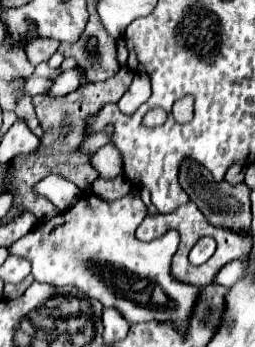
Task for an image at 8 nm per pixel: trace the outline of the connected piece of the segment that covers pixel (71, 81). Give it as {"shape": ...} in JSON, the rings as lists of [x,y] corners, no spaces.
{"shape":[[[77,69],[63,71],[63,73],[57,77],[55,85],[51,87],[51,95],[67,95],[67,93],[71,93],[71,91],[77,91],[77,89],[81,87],[81,83],[83,83],[83,77],[81,77],[81,73],[79,73]]]}

